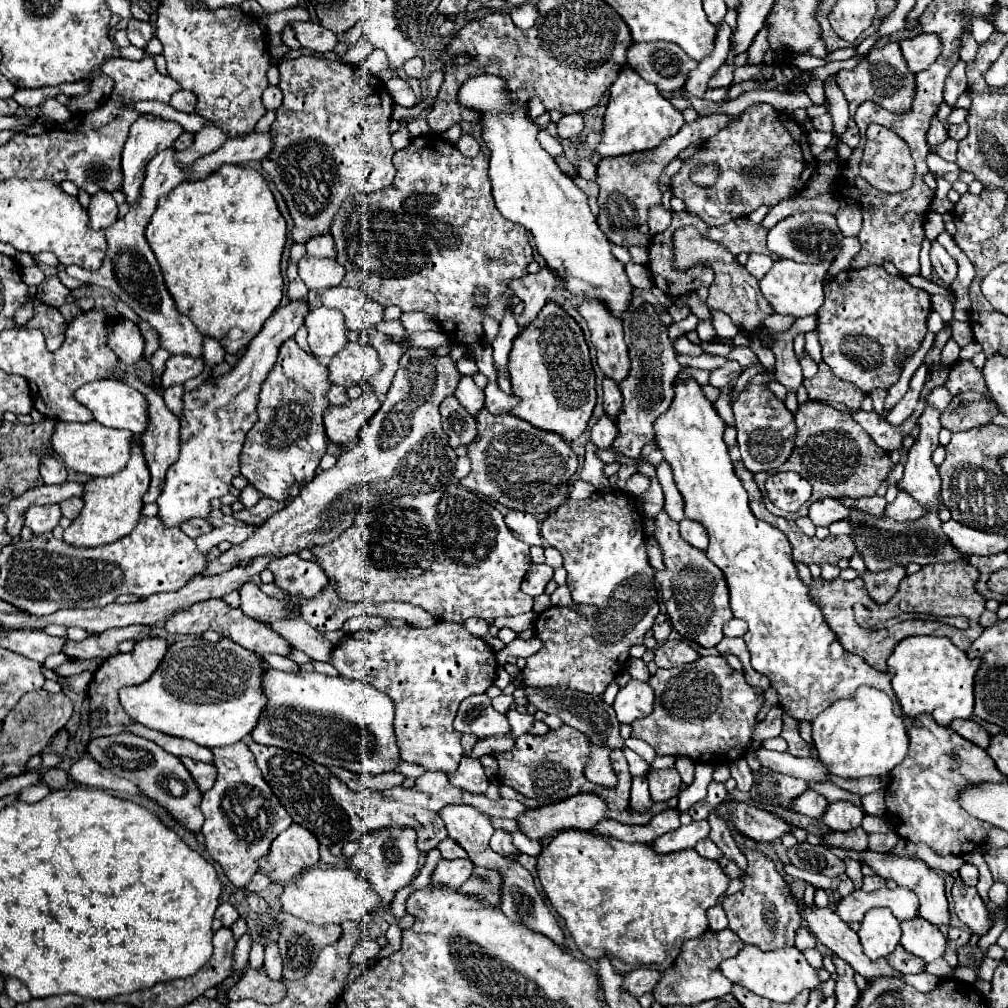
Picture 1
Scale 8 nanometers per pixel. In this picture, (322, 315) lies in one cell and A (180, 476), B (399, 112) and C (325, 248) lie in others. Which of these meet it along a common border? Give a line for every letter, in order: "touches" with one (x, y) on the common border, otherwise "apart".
A: touches (305, 316)
B: apart
C: apart

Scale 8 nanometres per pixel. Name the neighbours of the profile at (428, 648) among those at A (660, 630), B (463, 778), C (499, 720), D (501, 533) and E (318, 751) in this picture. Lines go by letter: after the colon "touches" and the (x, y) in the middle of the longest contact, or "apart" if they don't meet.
A: apart
B: touches (457, 765)
C: touches (457, 711)
D: touches (450, 621)
E: touches (393, 706)

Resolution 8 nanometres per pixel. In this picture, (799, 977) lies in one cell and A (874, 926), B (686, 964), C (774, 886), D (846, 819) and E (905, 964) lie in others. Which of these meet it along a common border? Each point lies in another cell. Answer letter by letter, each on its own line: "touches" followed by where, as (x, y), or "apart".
A: apart
B: touches (724, 960)
C: touches (770, 950)
D: apart
E: apart

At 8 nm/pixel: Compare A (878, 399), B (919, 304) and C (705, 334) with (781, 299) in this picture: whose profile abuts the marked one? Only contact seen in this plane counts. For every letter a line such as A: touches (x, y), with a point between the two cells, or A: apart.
A: apart
B: touches (824, 297)
C: apart

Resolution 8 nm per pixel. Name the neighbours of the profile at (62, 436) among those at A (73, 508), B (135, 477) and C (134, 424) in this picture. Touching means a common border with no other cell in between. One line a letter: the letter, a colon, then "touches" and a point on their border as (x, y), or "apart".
A: apart
B: touches (123, 467)
C: touches (113, 427)

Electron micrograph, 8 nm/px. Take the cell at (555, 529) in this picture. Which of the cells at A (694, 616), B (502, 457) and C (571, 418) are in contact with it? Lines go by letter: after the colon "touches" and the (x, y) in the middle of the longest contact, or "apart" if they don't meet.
A: touches (657, 587)
B: touches (559, 506)
C: apart

